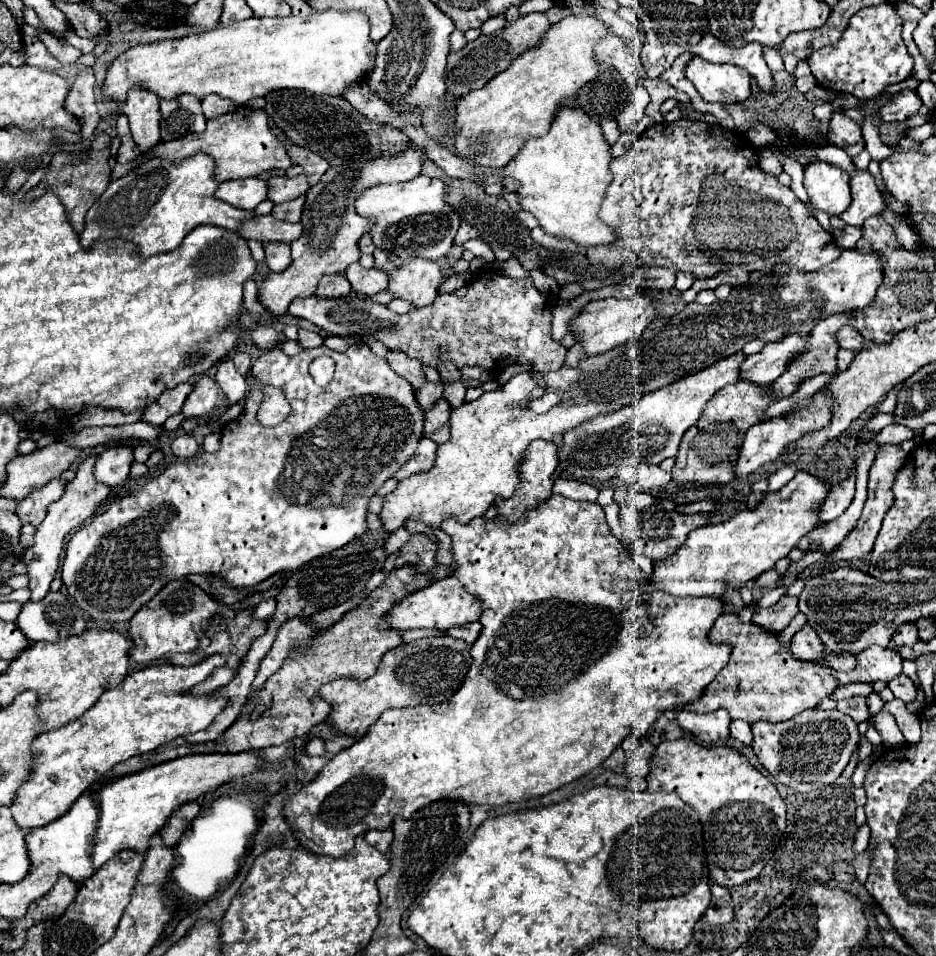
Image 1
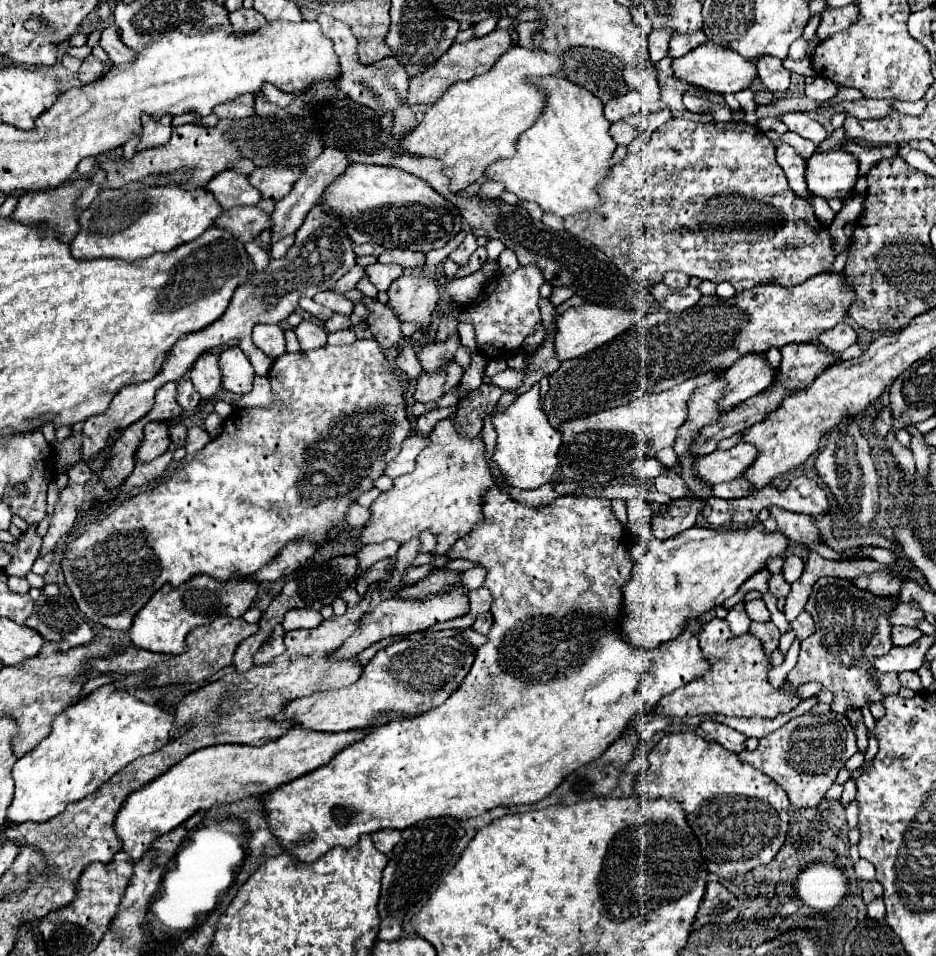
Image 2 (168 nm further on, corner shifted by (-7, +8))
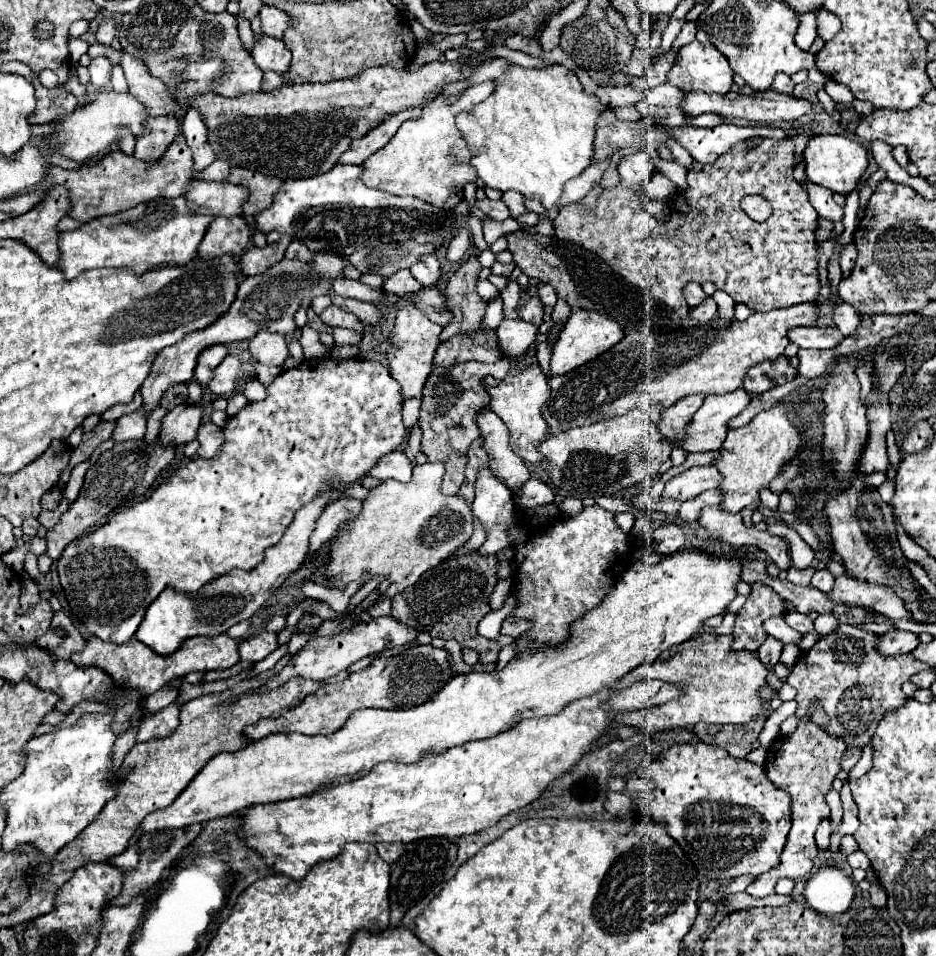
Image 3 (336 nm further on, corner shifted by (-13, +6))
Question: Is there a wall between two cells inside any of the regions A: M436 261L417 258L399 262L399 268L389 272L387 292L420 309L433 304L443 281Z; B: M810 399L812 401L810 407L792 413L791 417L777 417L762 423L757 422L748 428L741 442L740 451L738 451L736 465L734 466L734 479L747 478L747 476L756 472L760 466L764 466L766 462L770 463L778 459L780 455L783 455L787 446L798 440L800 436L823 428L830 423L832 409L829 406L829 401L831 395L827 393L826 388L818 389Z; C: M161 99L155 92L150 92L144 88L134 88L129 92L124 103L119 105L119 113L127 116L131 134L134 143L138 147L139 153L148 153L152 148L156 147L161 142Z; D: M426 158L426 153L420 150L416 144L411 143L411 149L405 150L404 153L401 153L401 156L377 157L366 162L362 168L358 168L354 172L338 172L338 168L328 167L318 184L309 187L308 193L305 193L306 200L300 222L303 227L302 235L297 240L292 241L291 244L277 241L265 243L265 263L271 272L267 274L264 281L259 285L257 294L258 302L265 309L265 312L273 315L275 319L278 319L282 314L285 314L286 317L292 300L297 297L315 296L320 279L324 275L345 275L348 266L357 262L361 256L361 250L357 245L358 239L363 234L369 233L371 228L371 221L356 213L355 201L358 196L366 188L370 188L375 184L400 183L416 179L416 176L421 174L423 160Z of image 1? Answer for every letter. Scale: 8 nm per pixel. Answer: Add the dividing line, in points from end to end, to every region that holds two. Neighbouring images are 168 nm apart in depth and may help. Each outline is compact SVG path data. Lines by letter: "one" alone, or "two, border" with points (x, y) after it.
A: one
B: one
C: one
D: two, border (291, 244), (290, 263), (282, 271), (271, 271)

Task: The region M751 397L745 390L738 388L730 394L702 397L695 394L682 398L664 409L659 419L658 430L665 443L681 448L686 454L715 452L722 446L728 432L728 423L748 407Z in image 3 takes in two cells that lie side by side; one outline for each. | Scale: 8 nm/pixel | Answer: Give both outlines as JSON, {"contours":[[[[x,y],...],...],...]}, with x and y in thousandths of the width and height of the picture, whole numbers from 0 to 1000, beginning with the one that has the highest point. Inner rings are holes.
{"contours":[[[[788,406],[780,412],[752,415],[751,424],[743,431],[740,438],[733,446],[732,453],[724,458],[707,457],[708,461],[720,469],[728,469],[733,475],[764,473],[771,467],[778,452],[778,442],[799,426],[802,415],[796,408]]],[[[743,412],[729,416],[716,427],[709,428],[703,442],[703,450],[707,457],[724,458],[732,453],[733,446],[740,438],[743,431],[749,427],[751,421],[750,412]]]]}

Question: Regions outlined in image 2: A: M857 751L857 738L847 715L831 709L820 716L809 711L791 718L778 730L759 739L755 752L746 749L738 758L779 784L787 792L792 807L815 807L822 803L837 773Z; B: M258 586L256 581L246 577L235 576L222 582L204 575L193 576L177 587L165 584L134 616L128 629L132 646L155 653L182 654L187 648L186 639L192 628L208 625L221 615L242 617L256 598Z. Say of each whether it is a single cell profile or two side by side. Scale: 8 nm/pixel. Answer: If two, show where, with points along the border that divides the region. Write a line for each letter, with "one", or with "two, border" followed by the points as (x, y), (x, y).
A: one
B: one

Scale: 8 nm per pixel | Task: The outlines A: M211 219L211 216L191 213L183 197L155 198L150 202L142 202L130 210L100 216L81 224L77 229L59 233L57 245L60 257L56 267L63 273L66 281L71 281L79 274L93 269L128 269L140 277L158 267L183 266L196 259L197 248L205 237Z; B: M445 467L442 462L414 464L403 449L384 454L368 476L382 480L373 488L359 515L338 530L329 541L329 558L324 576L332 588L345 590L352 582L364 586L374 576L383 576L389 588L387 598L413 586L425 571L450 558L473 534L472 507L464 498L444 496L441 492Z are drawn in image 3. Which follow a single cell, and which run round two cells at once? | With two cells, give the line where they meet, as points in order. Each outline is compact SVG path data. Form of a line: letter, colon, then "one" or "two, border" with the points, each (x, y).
A: one
B: two, border (414, 464), (411, 475), (406, 482), (392, 478), (382, 481)

